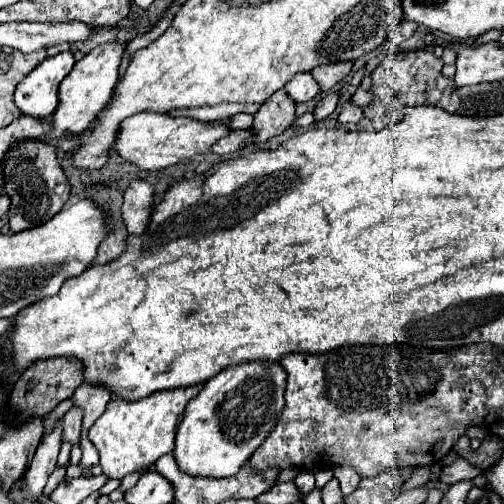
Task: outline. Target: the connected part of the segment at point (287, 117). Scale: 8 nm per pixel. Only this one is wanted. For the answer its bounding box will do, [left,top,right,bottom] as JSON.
[254,90,294,142]

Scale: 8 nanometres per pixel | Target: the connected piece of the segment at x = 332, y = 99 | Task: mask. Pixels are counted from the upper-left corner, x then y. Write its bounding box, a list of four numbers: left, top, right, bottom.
[314,92,338,120]

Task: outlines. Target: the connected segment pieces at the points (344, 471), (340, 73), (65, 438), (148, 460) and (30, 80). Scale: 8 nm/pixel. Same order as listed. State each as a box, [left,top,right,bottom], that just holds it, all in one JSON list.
[[334,468,360,496],[310,62,352,92],[62,408,82,444],[88,386,202,478],[14,52,74,120]]

